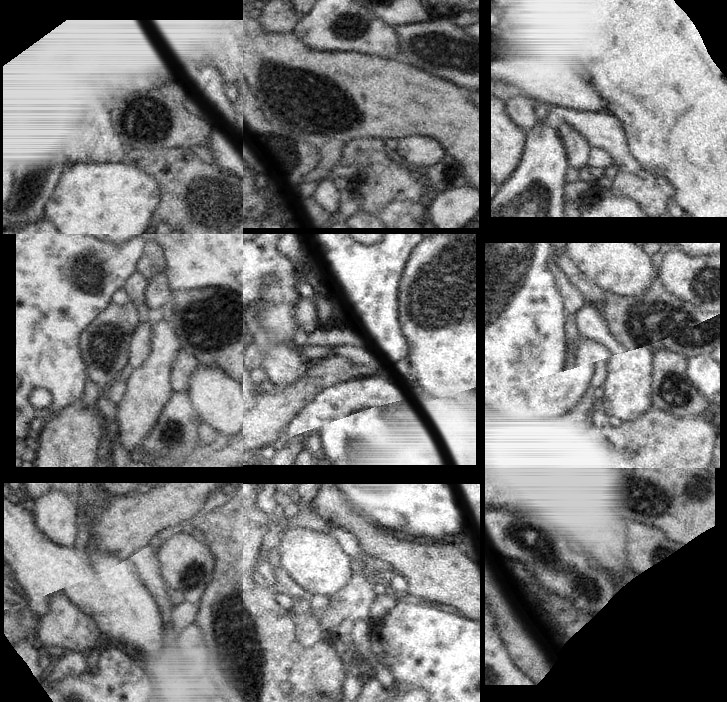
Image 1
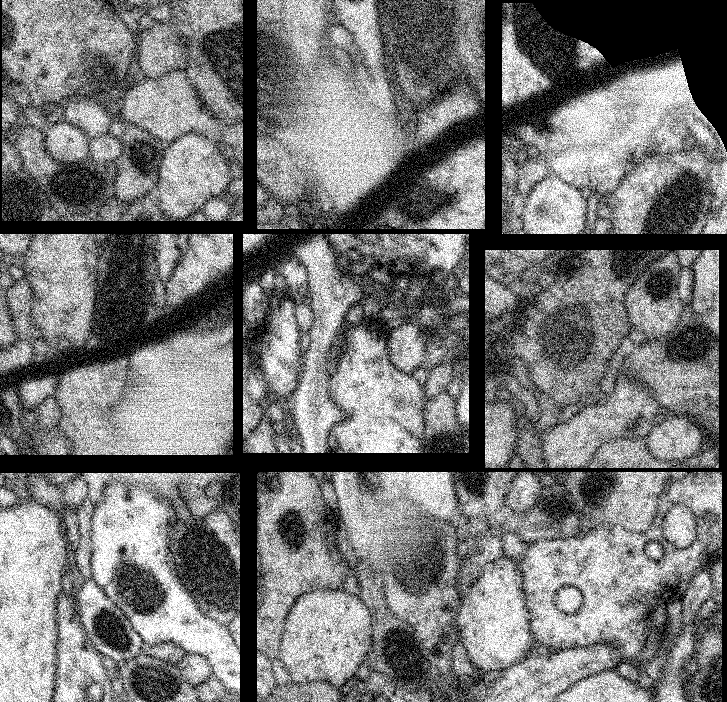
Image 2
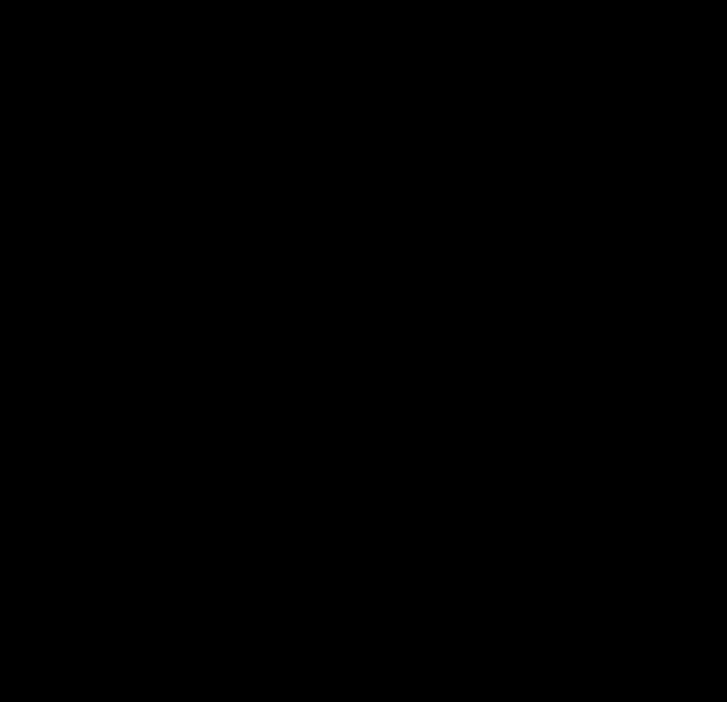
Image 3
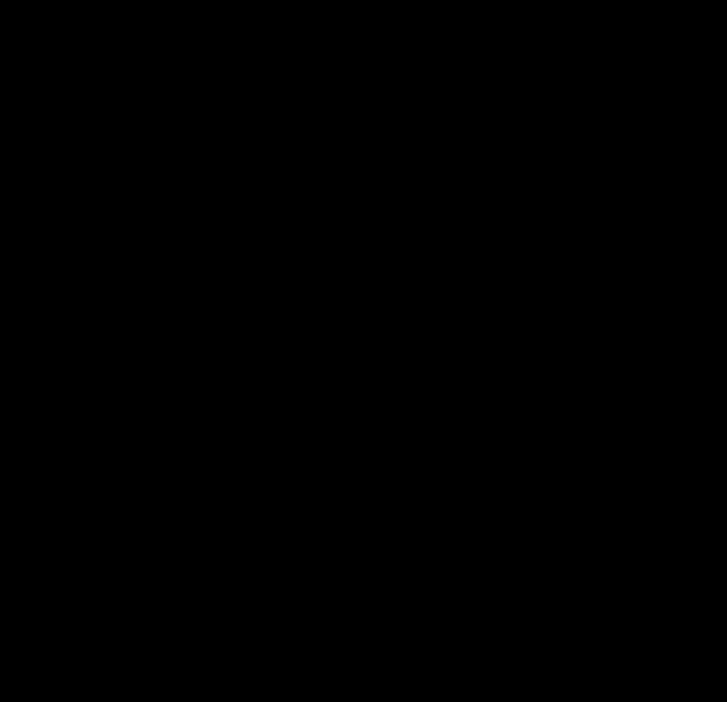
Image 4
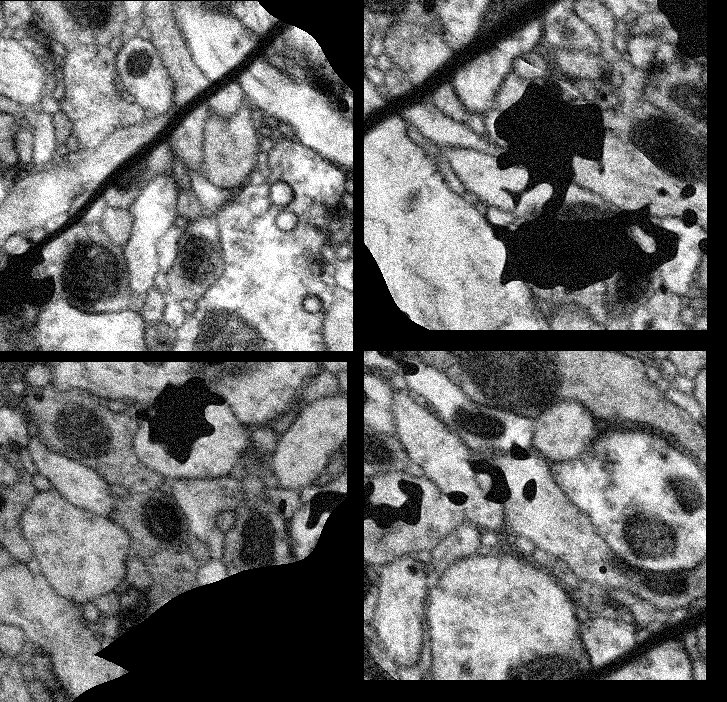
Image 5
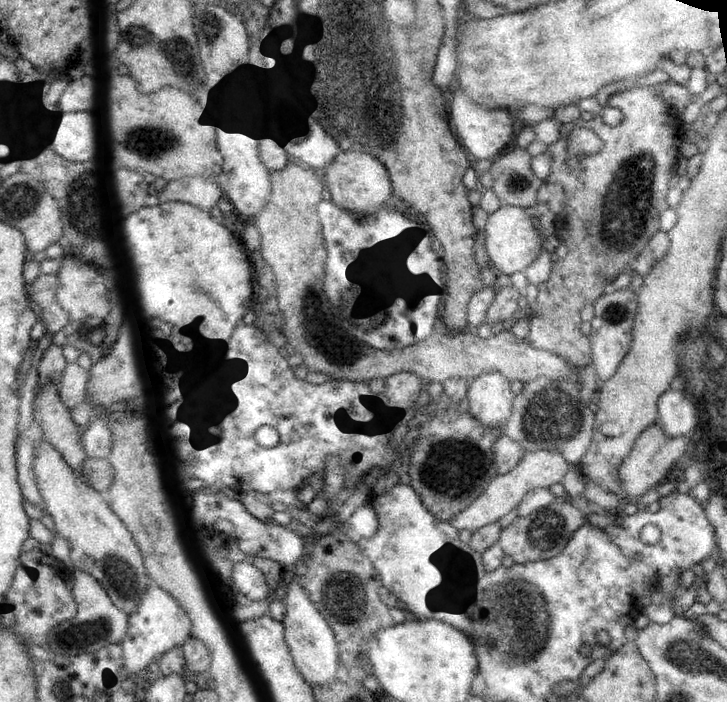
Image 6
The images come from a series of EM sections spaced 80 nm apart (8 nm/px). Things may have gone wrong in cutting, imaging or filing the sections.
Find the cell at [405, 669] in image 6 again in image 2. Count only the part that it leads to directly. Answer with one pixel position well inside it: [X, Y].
[485, 623]

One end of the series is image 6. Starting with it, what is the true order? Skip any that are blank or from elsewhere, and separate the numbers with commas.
6, 5, 1, 2

